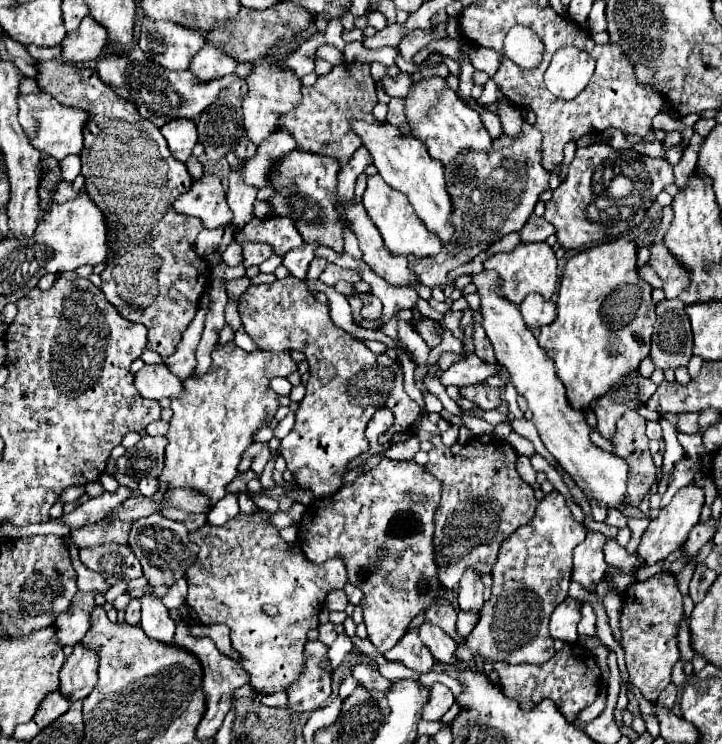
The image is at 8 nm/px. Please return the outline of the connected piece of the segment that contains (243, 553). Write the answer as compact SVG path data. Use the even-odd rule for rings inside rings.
M256 510L254 514L238 514L224 526L214 526L206 522L202 528L190 532L190 540L200 548L196 562L186 570L188 596L186 604L198 614L202 624L224 622L230 626L232 646L242 654L240 666L250 674L250 684L256 688L258 698L286 690L298 680L304 670L304 644L308 630L318 626L318 614L328 592L344 588L346 564L342 558L330 558L324 564L312 564L300 550L298 544L288 544L282 540L280 530L270 522L272 512ZM274 604L278 608L276 616L262 612L262 606Z

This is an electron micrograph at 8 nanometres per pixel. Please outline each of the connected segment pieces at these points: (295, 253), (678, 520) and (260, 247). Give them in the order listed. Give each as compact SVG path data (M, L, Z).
M302 244L300 248L294 248L284 256L284 266L290 270L292 276L302 278L302 280L306 278L306 272L314 258L316 248L318 248L318 244Z
M688 484L676 492L672 502L660 510L658 518L654 518L648 526L648 530L642 536L642 542L638 546L636 556L640 558L640 564L656 564L662 558L670 556L676 548L680 548L686 542L686 534L692 530L692 526L700 518L700 510L704 506L704 490L696 484Z
M244 242L242 244L242 256L244 266L260 266L264 260L272 256L272 246L268 244L256 244L256 242Z

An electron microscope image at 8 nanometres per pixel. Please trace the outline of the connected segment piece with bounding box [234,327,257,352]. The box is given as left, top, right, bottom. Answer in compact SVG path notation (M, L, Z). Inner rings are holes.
M243 327L239 328L235 333L234 343L247 352L252 352L257 349L256 344L253 340L246 334Z

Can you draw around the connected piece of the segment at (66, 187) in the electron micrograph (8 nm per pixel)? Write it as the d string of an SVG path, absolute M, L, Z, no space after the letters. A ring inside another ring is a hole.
M60 182L56 188L54 188L54 194L52 194L52 200L54 202L66 202L66 200L72 200L74 196L78 196L78 192L72 190L72 184L70 182Z

